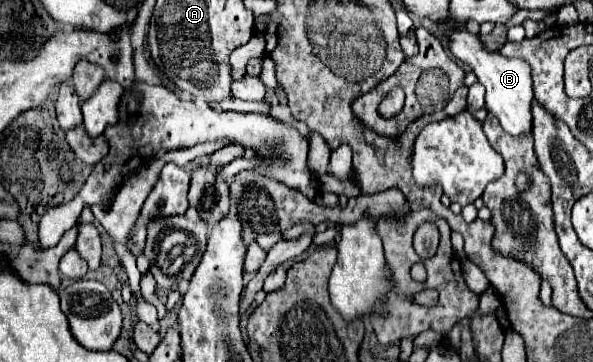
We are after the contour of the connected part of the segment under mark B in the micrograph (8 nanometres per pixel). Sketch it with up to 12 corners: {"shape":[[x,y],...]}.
{"shape":[[450,32],[448,48],[486,88],[486,110],[512,136],[530,132],[530,64]]}

